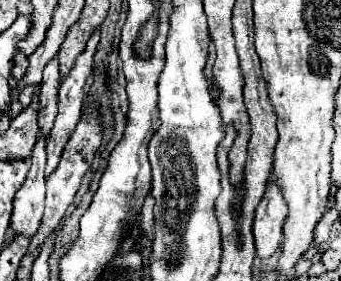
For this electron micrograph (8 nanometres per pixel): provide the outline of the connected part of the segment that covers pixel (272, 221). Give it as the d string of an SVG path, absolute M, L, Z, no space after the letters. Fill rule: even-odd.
M270 177L266 185L266 193L260 205L256 207L256 217L252 225L258 257L266 259L280 247L282 225L286 215L288 215L288 207L284 205L284 197L280 197L280 187L276 185L276 179Z

